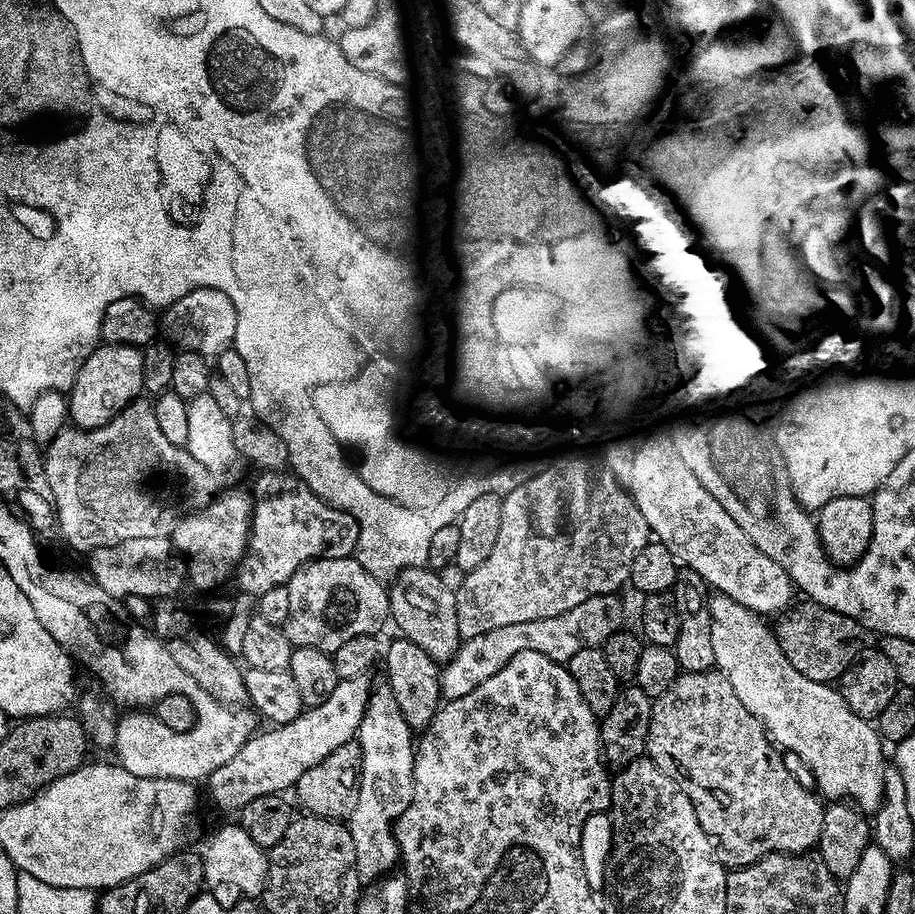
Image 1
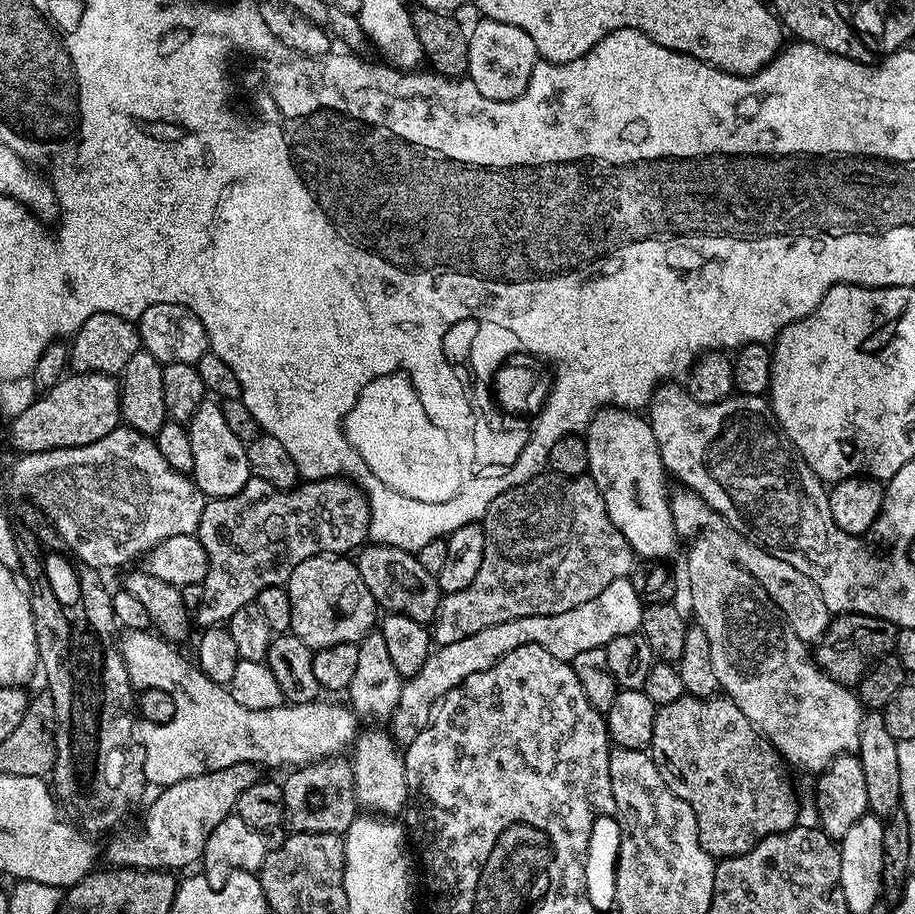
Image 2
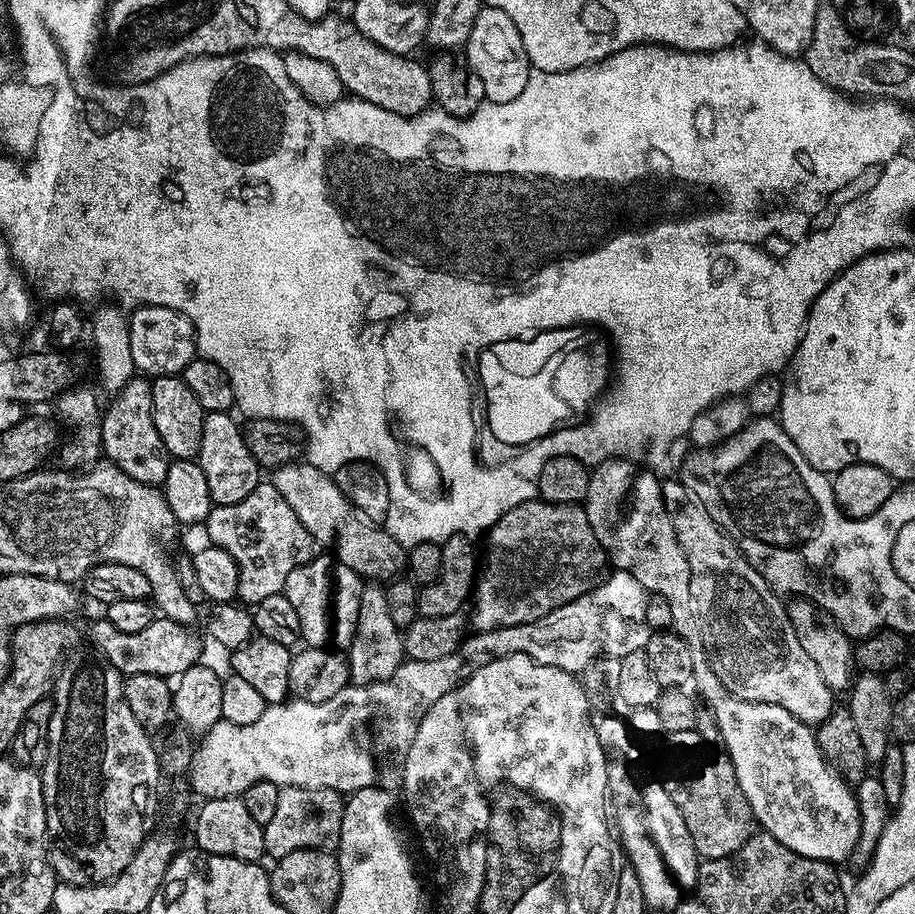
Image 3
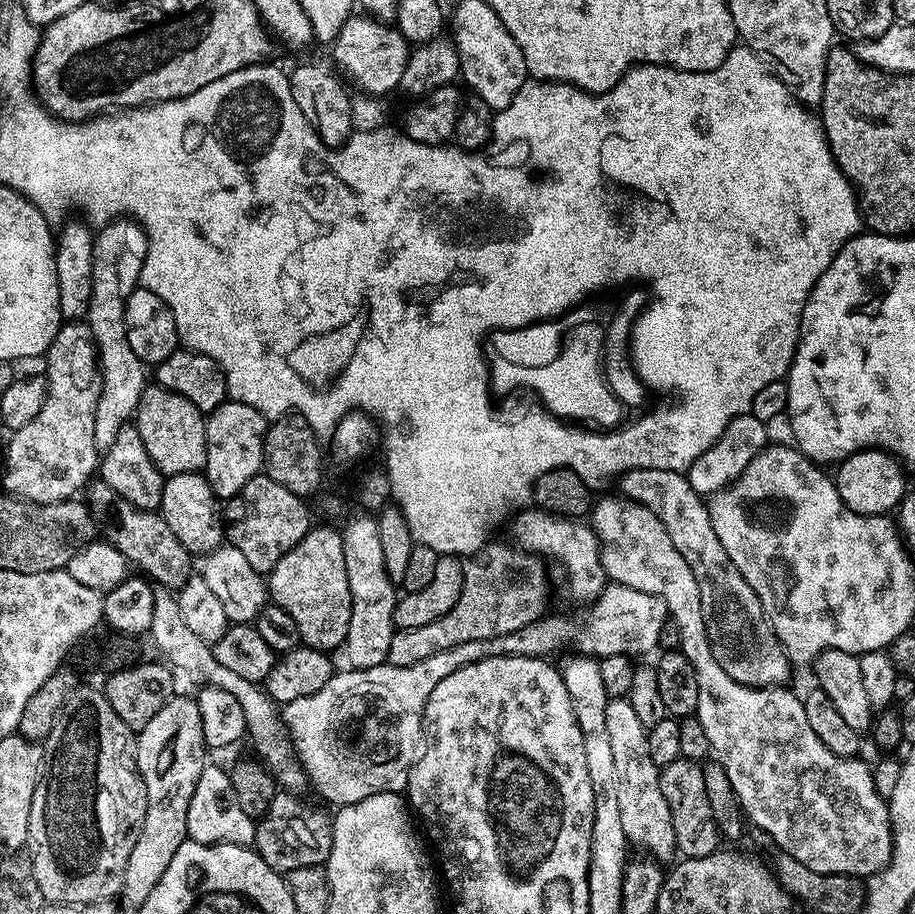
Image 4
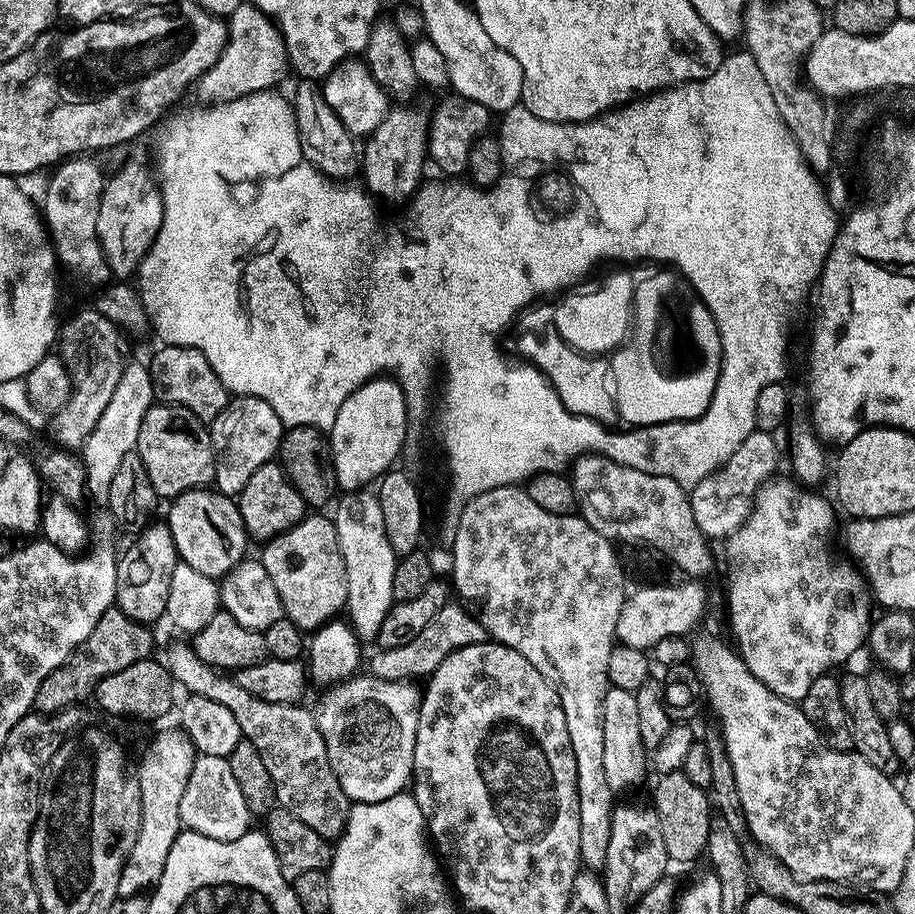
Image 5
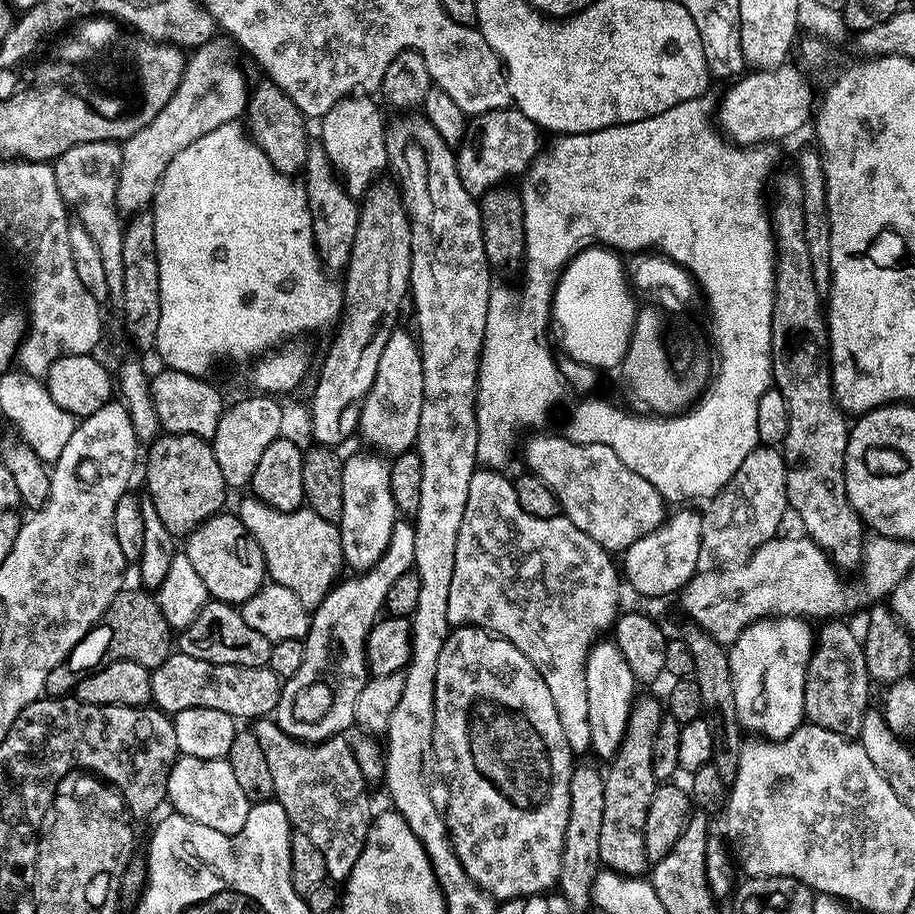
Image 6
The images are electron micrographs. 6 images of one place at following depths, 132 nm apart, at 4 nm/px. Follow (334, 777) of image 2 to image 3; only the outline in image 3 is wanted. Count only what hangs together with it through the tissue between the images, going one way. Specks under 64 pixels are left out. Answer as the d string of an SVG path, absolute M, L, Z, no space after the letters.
M281 787L277 794L274 816L264 825L265 853L269 857L272 855L272 858L279 858L294 850L335 849L340 842L345 803L345 797L334 788Z

